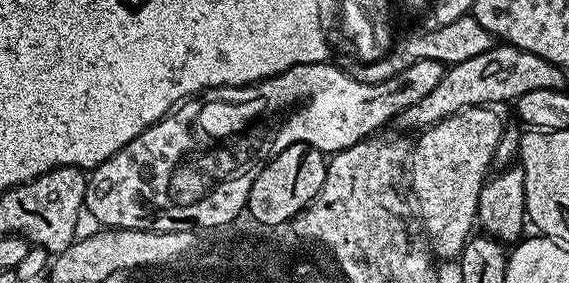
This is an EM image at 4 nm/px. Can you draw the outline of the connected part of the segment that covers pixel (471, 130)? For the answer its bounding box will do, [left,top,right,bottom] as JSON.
[409,107,505,260]

